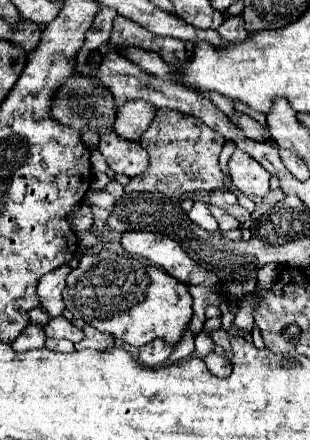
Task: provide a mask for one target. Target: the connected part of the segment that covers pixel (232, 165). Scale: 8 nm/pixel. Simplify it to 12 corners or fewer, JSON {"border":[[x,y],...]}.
{"border":[[249,154],[229,160],[233,186],[251,198],[269,192],[271,174]]}

